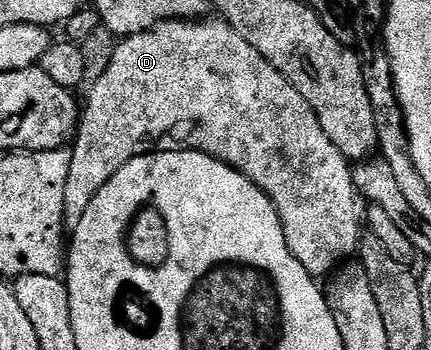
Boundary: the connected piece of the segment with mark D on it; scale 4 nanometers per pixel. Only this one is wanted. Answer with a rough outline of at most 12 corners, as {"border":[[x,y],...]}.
{"border":[[222,19],[116,43],[71,148],[64,225],[150,152],[271,199],[327,278],[359,250],[352,165]]}

